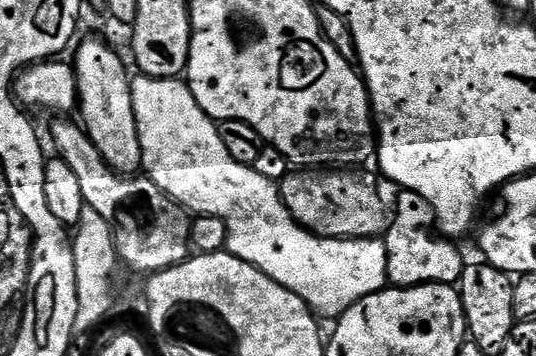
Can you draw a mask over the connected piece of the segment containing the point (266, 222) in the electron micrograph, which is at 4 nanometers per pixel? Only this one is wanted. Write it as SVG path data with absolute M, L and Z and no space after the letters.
M137 76L132 79L135 120L139 124L139 144L143 148L143 170L168 198L185 207L194 215L206 214L221 218L227 224L229 233L228 253L239 260L259 268L271 280L283 288L295 292L309 305L314 315L322 319L336 320L359 300L386 289L387 248L381 238L320 238L305 227L300 226L285 207L281 199L278 183L259 176L252 166L239 164L223 148L223 140L217 131L218 123L199 108L191 92L188 81L181 78L147 78Z

